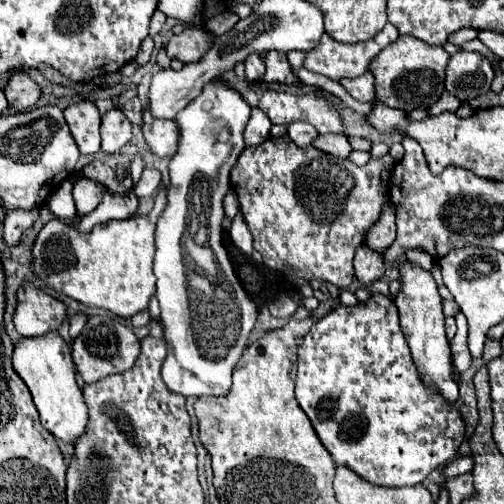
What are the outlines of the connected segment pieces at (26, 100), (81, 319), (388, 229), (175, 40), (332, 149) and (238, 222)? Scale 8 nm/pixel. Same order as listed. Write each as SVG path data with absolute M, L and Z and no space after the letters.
M14 73L10 77L6 89L4 89L4 95L6 95L6 101L8 101L8 105L12 109L26 111L26 109L30 109L30 107L36 105L36 101L42 95L42 89L26 73Z
M78 313L71 317L69 321L69 334L72 340L74 340L78 335L80 335L83 326L85 325L88 318L83 313Z
M392 203L384 205L384 211L378 219L378 223L372 227L372 231L366 237L366 245L378 253L384 253L392 241L396 239L396 221L394 221L394 207Z
M186 27L180 35L172 35L166 43L166 55L184 64L200 61L212 47L212 37L198 27Z
M328 133L328 135L318 135L316 141L312 141L312 147L324 151L324 153L330 153L330 155L336 155L336 157L348 157L352 147L348 143L348 137L346 135L334 135L334 133Z
M240 213L232 221L230 237L232 237L232 241L236 243L238 249L242 249L244 253L252 253L252 235L250 235L250 231L248 231L248 227L246 227L246 223L244 223Z

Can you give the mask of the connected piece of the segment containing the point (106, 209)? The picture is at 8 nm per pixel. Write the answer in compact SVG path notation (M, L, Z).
M130 191L126 195L116 195L116 193L106 193L102 203L88 213L88 217L82 217L78 223L80 233L88 233L94 225L106 223L110 219L126 219L134 215L138 207L138 197Z

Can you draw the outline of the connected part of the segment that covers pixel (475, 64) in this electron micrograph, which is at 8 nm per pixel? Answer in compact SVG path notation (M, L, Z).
M458 51L450 57L444 87L460 101L476 99L490 91L494 69L490 61L474 51Z

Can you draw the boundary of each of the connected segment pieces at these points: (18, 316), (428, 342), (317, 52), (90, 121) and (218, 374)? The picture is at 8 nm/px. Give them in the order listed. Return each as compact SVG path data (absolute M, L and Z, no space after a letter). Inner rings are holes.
M24 281L16 293L18 303L14 311L14 327L24 337L54 331L66 317L66 305L30 281Z
M404 259L398 267L400 271L400 291L394 297L394 303L400 311L400 325L404 337L410 345L412 357L418 365L420 375L428 385L434 385L444 399L456 401L458 399L458 385L452 381L452 357L450 357L450 343L444 333L444 313L442 313L442 297L438 293L438 285L430 271L412 265L412 261Z
M386 23L386 27L372 39L368 41L360 41L360 43L338 43L334 41L330 35L322 35L322 41L316 49L312 49L304 61L304 67L306 69L312 69L314 73L320 73L320 75L326 75L334 81L340 81L344 77L358 77L358 75L364 75L368 71L368 65L370 61L384 49L388 47L392 41L398 39L398 29L392 25L392 23Z
M82 99L64 109L64 119L82 155L94 155L100 149L100 113L90 99Z
M216 77L212 85L206 85L202 93L190 101L184 111L176 115L180 141L178 151L170 159L170 185L166 191L166 207L162 215L156 221L156 257L154 257L154 275L158 277L158 291L156 297L160 301L162 309L162 325L164 325L164 339L168 343L168 357L162 365L162 379L168 385L170 391L180 393L184 397L200 397L200 395L226 395L232 387L232 371L236 363L242 357L242 351L246 349L248 335L256 323L258 307L256 303L246 295L240 279L234 273L234 267L230 263L228 251L222 245L222 221L226 217L222 199L230 189L230 169L238 161L240 153L244 151L244 127L250 119L250 105L242 99L242 95L228 85L224 77ZM190 219L208 219L208 247L214 253L216 265L202 267L192 263L192 259L184 259L184 243L182 235L186 229L190 229Z

